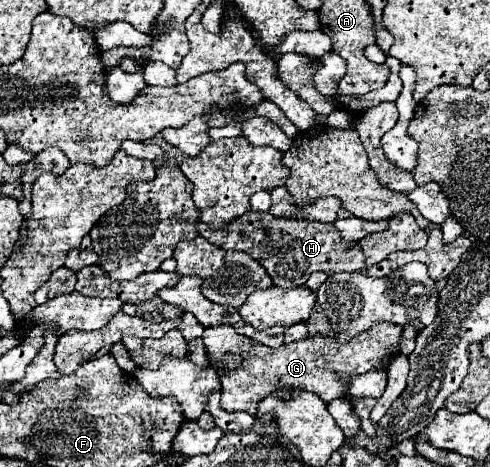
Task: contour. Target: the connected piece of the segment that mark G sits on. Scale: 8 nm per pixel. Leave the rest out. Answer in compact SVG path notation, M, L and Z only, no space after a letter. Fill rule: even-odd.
M384 322L362 332L348 344L340 344L338 340L328 336L314 336L314 338L304 338L292 344L282 344L280 348L268 348L268 346L260 346L252 338L236 334L232 326L206 328L202 338L208 350L208 360L218 368L218 374L220 374L222 410L248 412L256 416L258 402L278 390L314 392L324 402L345 397L345 382L352 374L364 374L368 370L388 366L388 362L398 354L400 334L402 334L402 326ZM226 354L240 354L242 356L240 366L234 370L226 370L222 364Z

